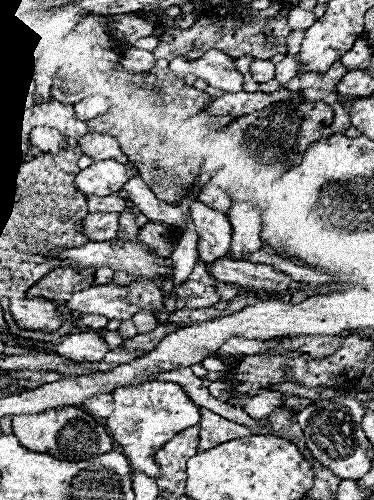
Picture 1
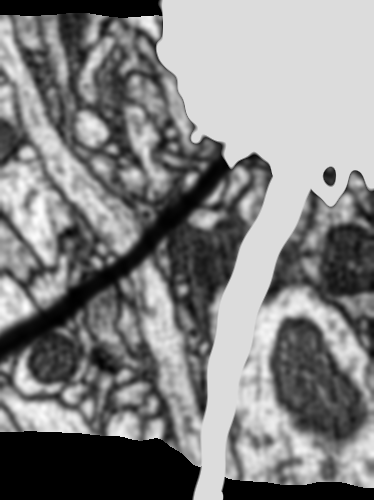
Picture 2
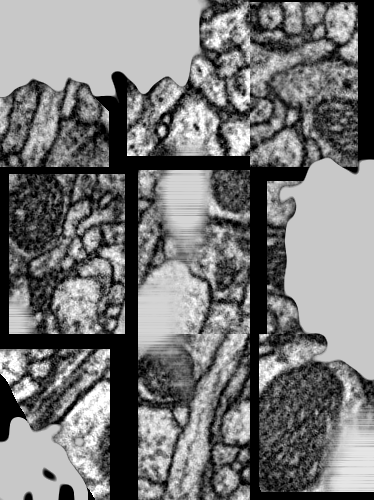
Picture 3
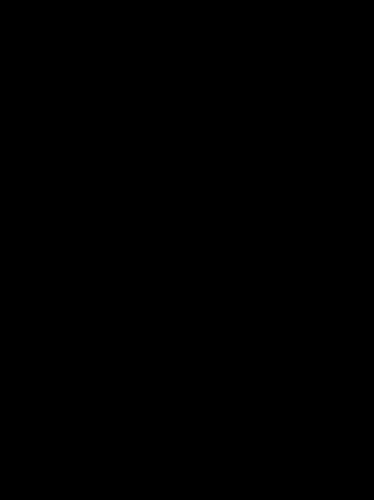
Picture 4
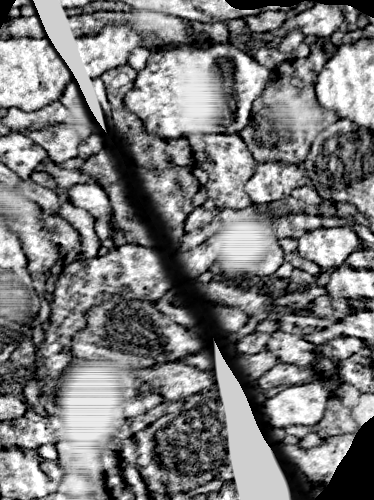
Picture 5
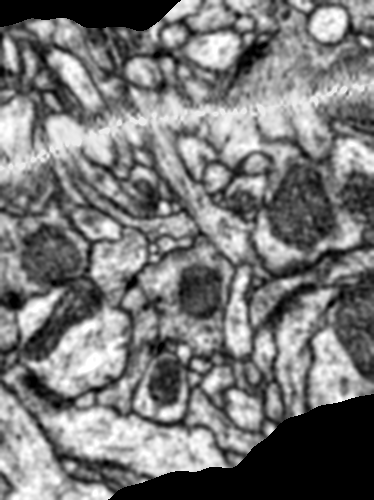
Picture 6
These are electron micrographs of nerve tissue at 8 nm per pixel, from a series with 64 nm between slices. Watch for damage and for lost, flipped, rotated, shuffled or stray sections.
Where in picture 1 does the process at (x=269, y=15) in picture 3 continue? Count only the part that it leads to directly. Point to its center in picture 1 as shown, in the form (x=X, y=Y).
(x=130, y=229)

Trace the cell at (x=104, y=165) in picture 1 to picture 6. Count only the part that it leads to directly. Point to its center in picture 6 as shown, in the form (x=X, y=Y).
(x=217, y=50)

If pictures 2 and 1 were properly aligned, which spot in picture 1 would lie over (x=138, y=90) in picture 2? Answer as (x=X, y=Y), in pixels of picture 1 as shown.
(x=49, y=292)

